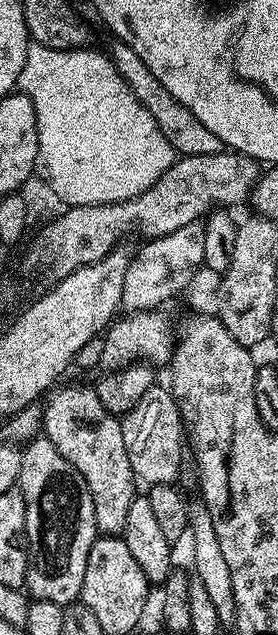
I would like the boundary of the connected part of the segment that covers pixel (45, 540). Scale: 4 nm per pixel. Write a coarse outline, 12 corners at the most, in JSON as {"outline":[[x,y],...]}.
{"outline":[[46,436],[22,447],[27,584],[68,606],[97,537],[93,496]]}

